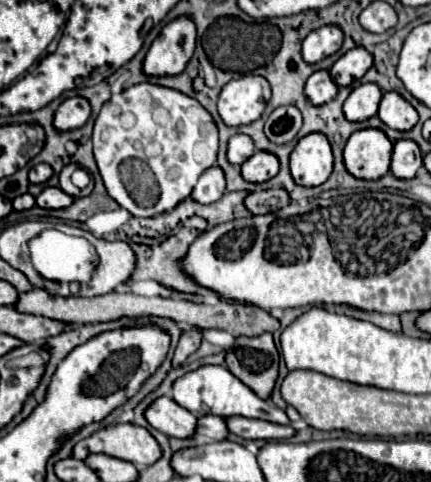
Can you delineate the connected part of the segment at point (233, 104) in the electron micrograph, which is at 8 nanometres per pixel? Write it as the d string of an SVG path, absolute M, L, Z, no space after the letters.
M245 75L229 81L219 95L219 115L229 127L257 121L271 97L269 83L259 75Z

